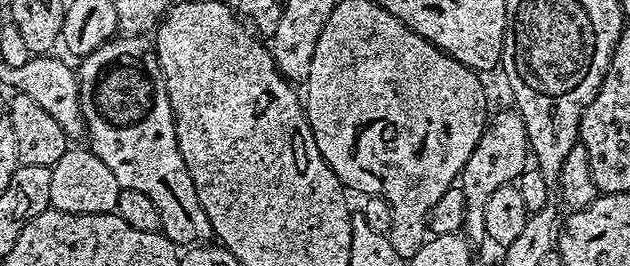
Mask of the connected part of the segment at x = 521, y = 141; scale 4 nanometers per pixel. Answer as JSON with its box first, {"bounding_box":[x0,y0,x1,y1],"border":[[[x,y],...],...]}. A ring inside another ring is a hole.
{"bounding_box":[459,109,531,244],"border":[[[516,109],[501,110],[494,118],[492,115],[488,119],[484,132],[479,136],[479,144],[475,148],[475,152],[471,152],[459,177],[459,185],[465,192],[463,233],[470,243],[478,244],[477,242],[484,243],[486,241],[483,212],[487,200],[491,200],[491,192],[495,192],[495,188],[503,188],[516,183],[517,179],[521,177],[521,173],[527,168],[530,158],[531,147],[527,128]]]}

